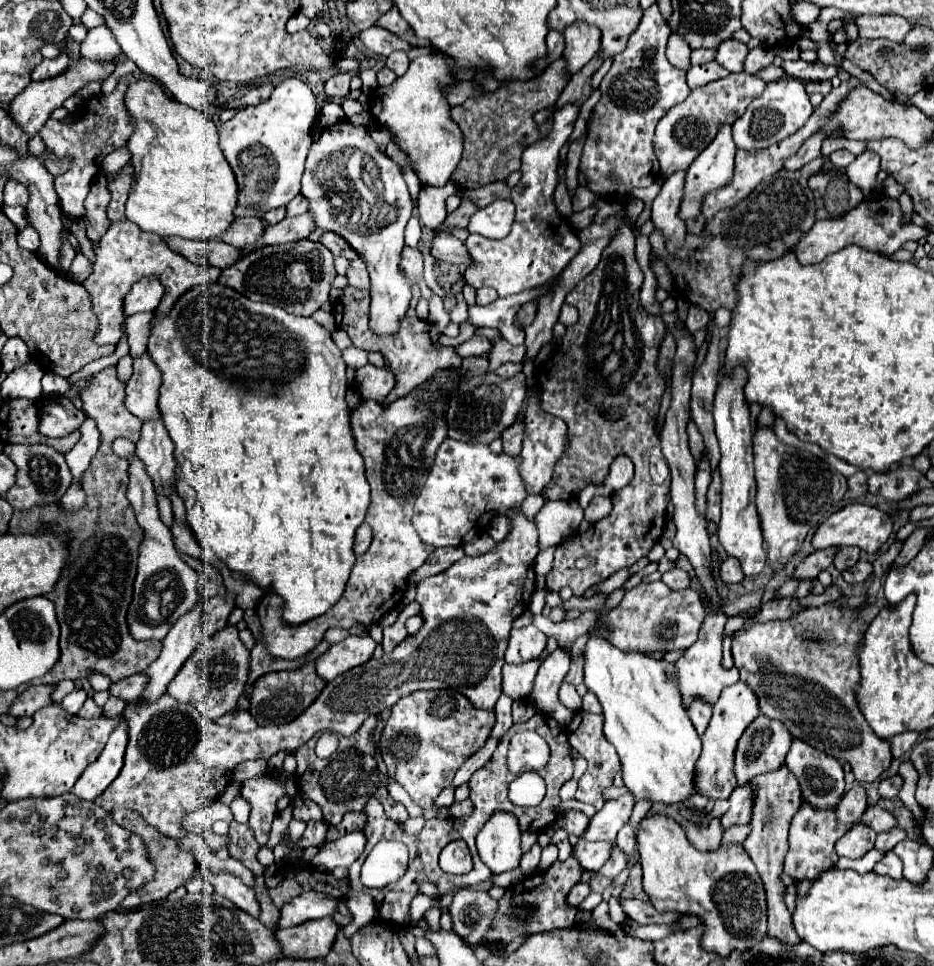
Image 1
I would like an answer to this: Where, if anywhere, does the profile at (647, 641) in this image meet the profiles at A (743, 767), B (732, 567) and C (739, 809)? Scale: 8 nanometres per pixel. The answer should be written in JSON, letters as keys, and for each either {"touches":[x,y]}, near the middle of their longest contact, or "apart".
{"A":"apart","B":"apart","C":"apart"}

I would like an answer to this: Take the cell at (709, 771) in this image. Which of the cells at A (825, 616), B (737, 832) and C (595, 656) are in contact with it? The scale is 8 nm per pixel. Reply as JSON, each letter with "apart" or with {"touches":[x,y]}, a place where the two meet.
{"A":{"touches":[754,694]},"B":"apart","C":{"touches":[695,765]}}

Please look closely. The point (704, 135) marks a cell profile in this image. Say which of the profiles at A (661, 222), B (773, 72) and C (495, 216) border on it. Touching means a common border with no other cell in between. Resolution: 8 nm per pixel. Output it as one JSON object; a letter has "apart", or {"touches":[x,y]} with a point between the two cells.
{"A":{"touches":[674,172]},"B":{"touches":[760,77]},"C":"apart"}

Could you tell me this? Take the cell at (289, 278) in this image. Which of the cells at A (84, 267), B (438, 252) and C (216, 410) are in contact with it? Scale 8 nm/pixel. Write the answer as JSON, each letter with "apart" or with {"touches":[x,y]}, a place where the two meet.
{"A":"apart","B":"apart","C":{"touches":[262,301]}}

